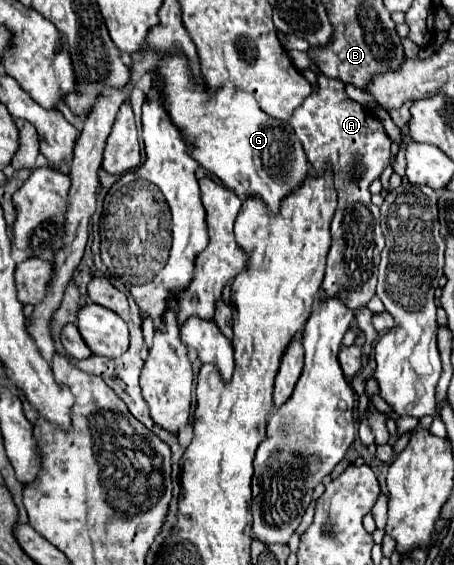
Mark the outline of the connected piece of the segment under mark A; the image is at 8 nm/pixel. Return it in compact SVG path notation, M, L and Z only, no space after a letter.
M318 74L318 92L312 92L292 114L290 118L292 128L296 130L296 136L302 140L304 150L308 154L310 166L316 172L324 172L326 166L332 168L334 186L338 190L338 208L332 220L332 246L326 260L326 274L322 280L322 292L320 298L332 298L338 296L352 312L366 306L370 298L376 294L376 266L380 264L380 252L384 248L384 234L380 228L380 210L370 202L370 184L374 178L382 174L382 170L390 164L390 138L386 136L382 124L358 102L350 100L344 92L344 82L336 78L326 78Z

